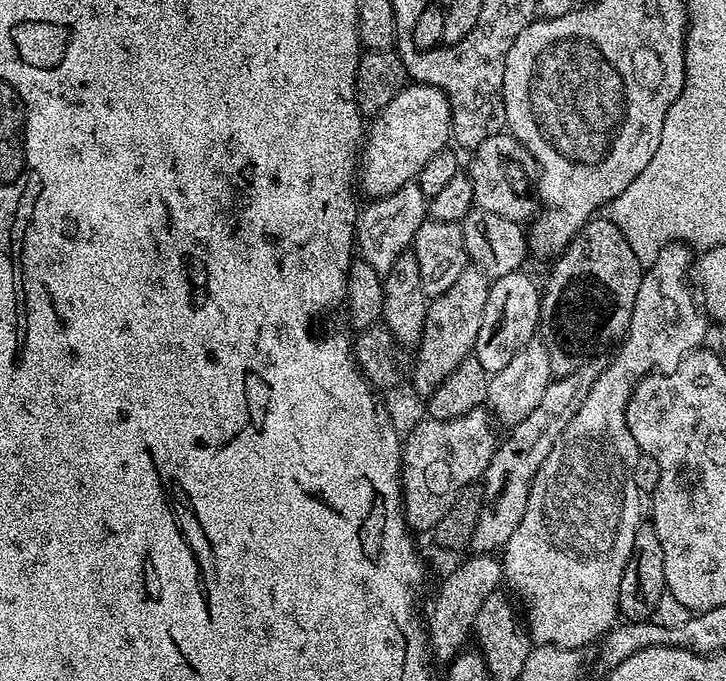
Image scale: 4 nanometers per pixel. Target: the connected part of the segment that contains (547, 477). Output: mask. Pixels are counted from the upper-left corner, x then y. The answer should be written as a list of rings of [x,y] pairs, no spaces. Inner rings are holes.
[[[673,242],[667,244],[665,248],[660,249],[656,261],[643,269],[640,277],[640,285],[638,286],[638,298],[634,298],[632,321],[630,322],[626,335],[623,337],[622,343],[624,345],[621,346],[620,353],[613,360],[609,359],[607,361],[604,373],[598,378],[598,382],[594,382],[594,387],[591,388],[590,394],[586,394],[586,402],[582,402],[582,406],[578,406],[578,414],[574,414],[574,418],[570,418],[570,422],[566,422],[566,430],[562,430],[558,442],[554,442],[554,450],[550,450],[546,462],[542,462],[542,466],[530,486],[530,498],[526,502],[526,514],[522,514],[522,522],[518,522],[518,530],[514,530],[514,534],[510,534],[510,542],[502,549],[502,576],[506,584],[509,584],[507,587],[514,593],[515,599],[519,601],[522,608],[522,603],[524,603],[524,608],[528,611],[528,620],[526,616],[526,631],[533,645],[553,644],[559,648],[584,650],[587,644],[592,644],[597,639],[596,644],[597,641],[604,638],[618,624],[622,574],[626,570],[626,562],[630,558],[630,550],[634,550],[634,534],[638,530],[638,526],[642,523],[642,516],[640,516],[642,493],[634,486],[634,461],[640,456],[641,451],[634,442],[634,436],[630,434],[630,428],[626,422],[626,406],[630,402],[632,391],[636,389],[636,383],[639,380],[644,379],[646,376],[651,376],[655,372],[660,374],[671,372],[689,354],[697,351],[703,345],[700,343],[708,336],[709,317],[706,315],[703,307],[698,303],[698,296],[694,291],[693,285],[689,281],[689,285],[684,281],[684,271],[687,268],[689,271],[693,267],[693,264],[693,249],[689,248],[686,244]]]

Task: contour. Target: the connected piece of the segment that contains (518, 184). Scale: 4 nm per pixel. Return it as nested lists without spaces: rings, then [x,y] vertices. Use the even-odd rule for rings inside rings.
[[[505,130],[486,138],[471,156],[472,165],[466,168],[466,175],[474,190],[475,207],[490,210],[490,214],[502,214],[502,218],[510,218],[521,225],[531,221],[538,211],[538,204],[530,191],[528,172],[524,169],[524,163],[530,160],[524,143]]]

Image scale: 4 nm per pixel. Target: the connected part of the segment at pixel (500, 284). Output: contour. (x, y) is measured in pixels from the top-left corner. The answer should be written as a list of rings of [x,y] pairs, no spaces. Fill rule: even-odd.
[[[521,270],[514,274],[506,274],[502,278],[491,281],[488,285],[486,310],[482,310],[482,326],[478,326],[478,338],[474,355],[482,362],[482,370],[489,374],[502,370],[510,358],[526,346],[537,335],[540,327],[540,293],[541,289]]]

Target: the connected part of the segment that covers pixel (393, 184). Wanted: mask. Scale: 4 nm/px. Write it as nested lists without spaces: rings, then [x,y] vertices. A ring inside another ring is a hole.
[[[409,83],[397,94],[394,102],[376,113],[367,125],[362,155],[358,160],[359,191],[363,195],[365,192],[368,198],[379,198],[394,194],[394,190],[403,184],[413,183],[422,166],[426,166],[434,154],[449,147],[451,134],[452,111],[444,92],[425,84]]]

